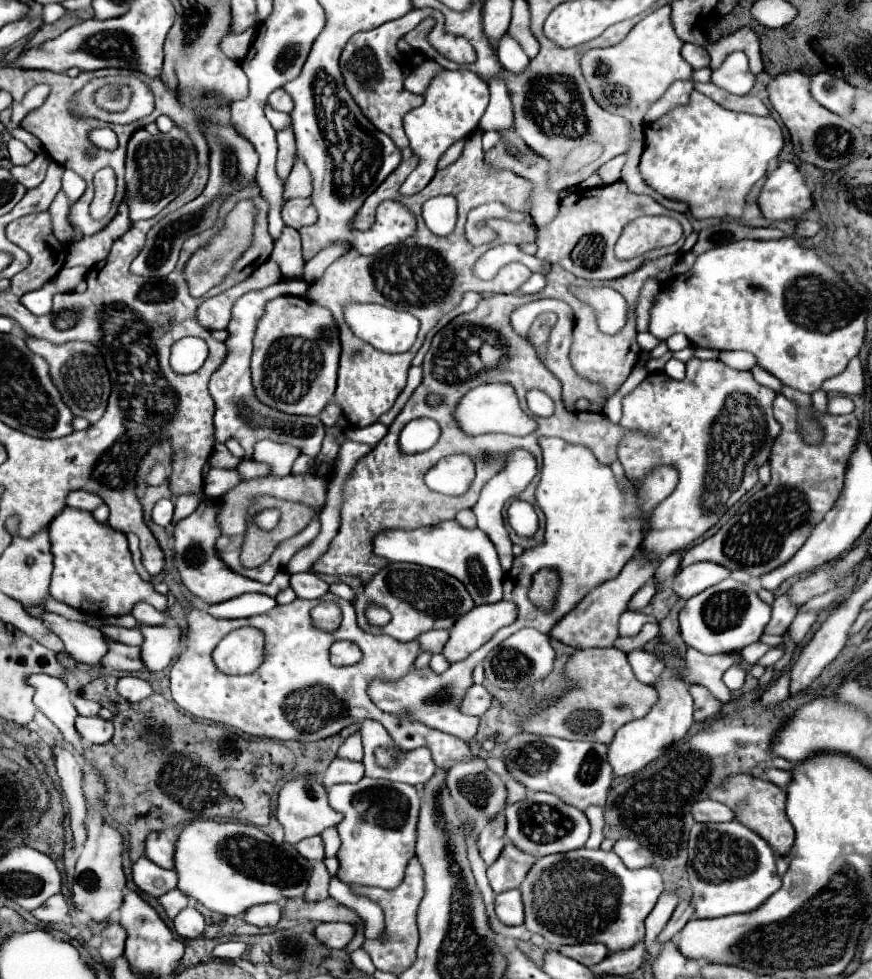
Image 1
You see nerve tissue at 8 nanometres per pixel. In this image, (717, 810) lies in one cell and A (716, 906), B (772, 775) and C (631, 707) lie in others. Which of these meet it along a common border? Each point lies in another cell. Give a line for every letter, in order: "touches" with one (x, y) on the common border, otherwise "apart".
A: touches (713, 822)
B: apart
C: apart

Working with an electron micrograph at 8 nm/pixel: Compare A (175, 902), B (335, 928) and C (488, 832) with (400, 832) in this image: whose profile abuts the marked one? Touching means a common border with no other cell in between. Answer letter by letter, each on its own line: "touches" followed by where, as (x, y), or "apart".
A: apart
B: apart
C: apart

